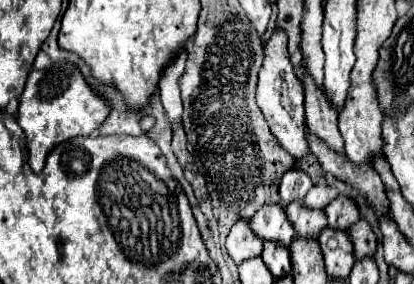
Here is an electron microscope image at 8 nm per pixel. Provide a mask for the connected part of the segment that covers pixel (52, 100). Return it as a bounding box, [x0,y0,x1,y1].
[17,63,109,173]

